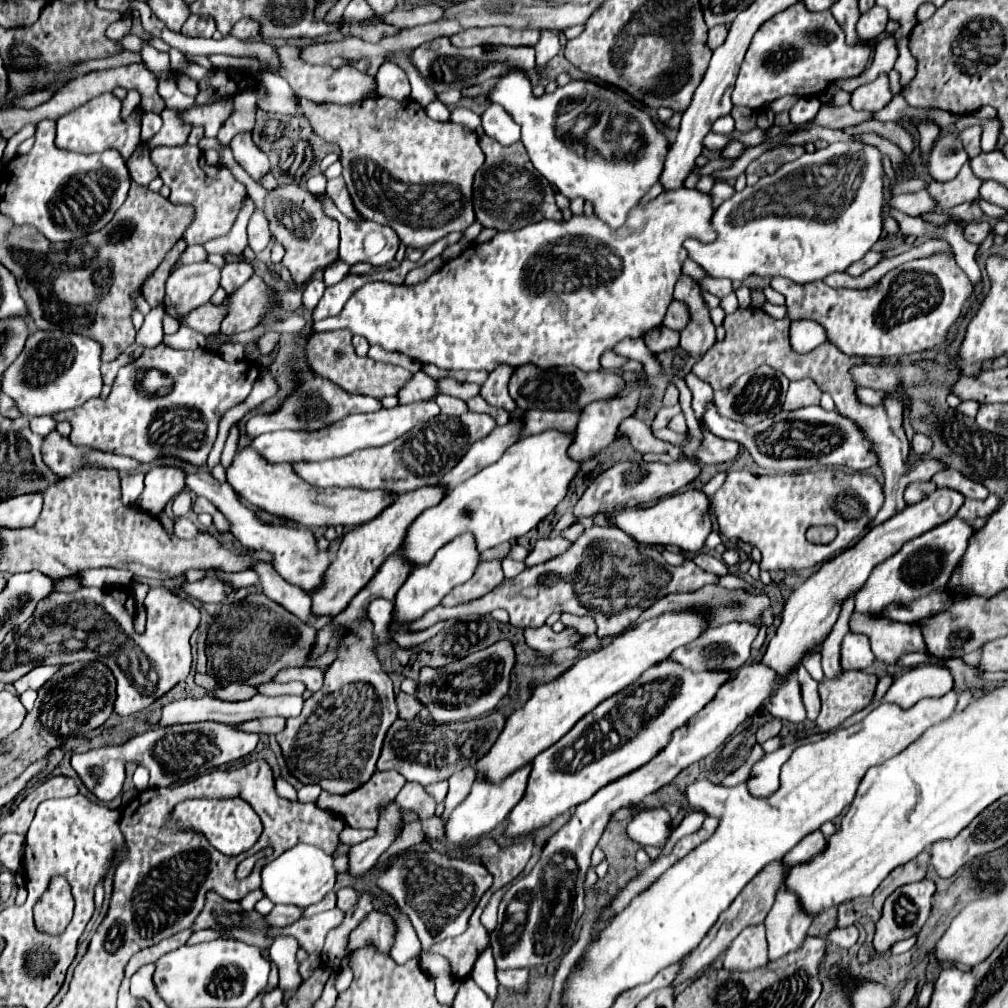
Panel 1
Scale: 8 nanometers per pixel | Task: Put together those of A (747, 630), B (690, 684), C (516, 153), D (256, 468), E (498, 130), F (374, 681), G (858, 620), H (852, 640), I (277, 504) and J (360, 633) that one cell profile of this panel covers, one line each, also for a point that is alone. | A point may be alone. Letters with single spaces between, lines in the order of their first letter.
A
B
C
D I
E
F J
G
H

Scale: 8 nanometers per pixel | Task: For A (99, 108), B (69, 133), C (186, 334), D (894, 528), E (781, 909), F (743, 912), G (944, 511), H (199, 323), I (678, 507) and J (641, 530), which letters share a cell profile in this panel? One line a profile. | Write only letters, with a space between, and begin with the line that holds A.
A B
C
D G
E
F
H
I J

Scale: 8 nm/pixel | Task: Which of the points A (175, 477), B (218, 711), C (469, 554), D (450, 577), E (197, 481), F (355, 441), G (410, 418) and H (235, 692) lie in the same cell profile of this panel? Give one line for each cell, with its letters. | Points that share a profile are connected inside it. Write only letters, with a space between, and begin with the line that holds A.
A
B
C D
E
F G
H

